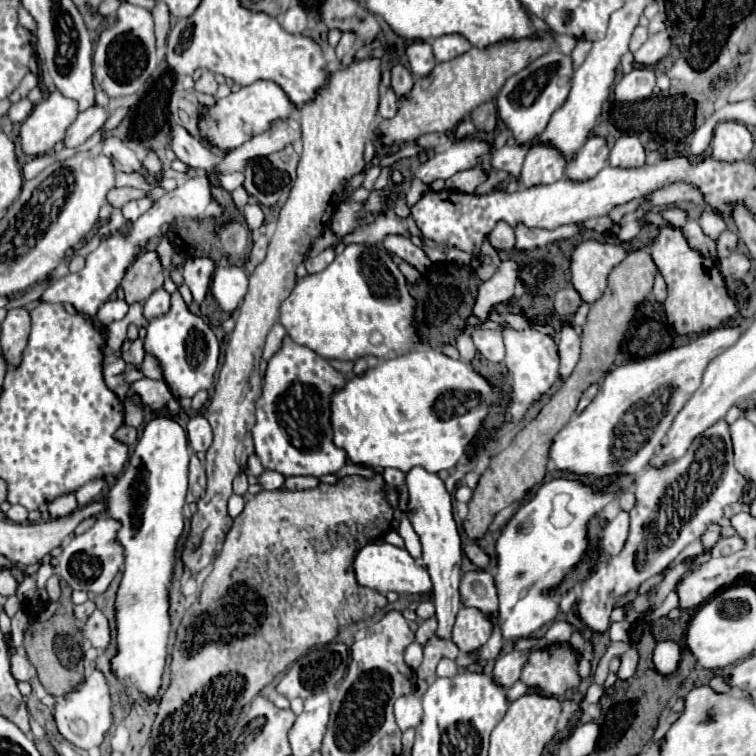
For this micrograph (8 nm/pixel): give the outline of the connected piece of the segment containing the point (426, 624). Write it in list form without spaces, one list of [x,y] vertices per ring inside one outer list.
[[[426,619],[426,621],[422,621],[420,627],[418,627],[418,631],[416,631],[416,641],[418,641],[418,643],[424,643],[430,635],[436,633],[436,629],[438,629],[436,619]]]

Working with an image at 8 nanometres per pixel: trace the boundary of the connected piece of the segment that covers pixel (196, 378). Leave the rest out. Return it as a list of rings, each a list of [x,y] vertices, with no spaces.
[[[180,293],[172,295],[172,307],[166,315],[156,317],[150,321],[146,329],[144,349],[150,351],[162,367],[164,381],[168,383],[172,395],[180,397],[194,397],[200,389],[210,389],[214,383],[214,373],[218,369],[220,359],[220,345],[212,329],[204,319],[190,313]]]

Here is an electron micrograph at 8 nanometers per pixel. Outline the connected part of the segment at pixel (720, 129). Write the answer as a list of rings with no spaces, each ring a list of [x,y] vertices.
[[[720,123],[714,129],[714,139],[710,143],[712,157],[728,163],[744,161],[752,147],[752,135],[742,123]]]

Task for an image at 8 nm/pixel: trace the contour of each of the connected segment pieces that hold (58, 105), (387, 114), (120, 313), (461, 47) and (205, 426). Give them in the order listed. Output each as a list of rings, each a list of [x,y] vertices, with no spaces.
[[[60,91],[50,93],[20,125],[22,151],[26,155],[52,153],[54,145],[64,139],[68,127],[76,121],[78,113],[80,111],[74,99],[60,95]]]
[[[384,87],[382,93],[380,93],[380,109],[378,109],[380,117],[390,119],[390,117],[394,117],[396,109],[398,109],[398,97],[396,97],[396,93],[392,91],[392,87]]]
[[[114,299],[114,301],[104,303],[104,305],[98,309],[98,315],[96,315],[96,317],[98,317],[104,325],[110,325],[112,321],[122,319],[126,313],[128,313],[128,305],[126,305],[126,301]]]
[[[442,35],[432,41],[432,49],[434,49],[436,61],[444,63],[444,61],[452,61],[452,59],[464,55],[466,51],[470,51],[472,43],[468,39],[464,39],[462,35]]]
[[[198,413],[194,415],[188,425],[186,425],[186,433],[188,433],[188,441],[190,441],[190,447],[194,451],[206,451],[212,443],[212,427],[208,423],[208,419]]]

